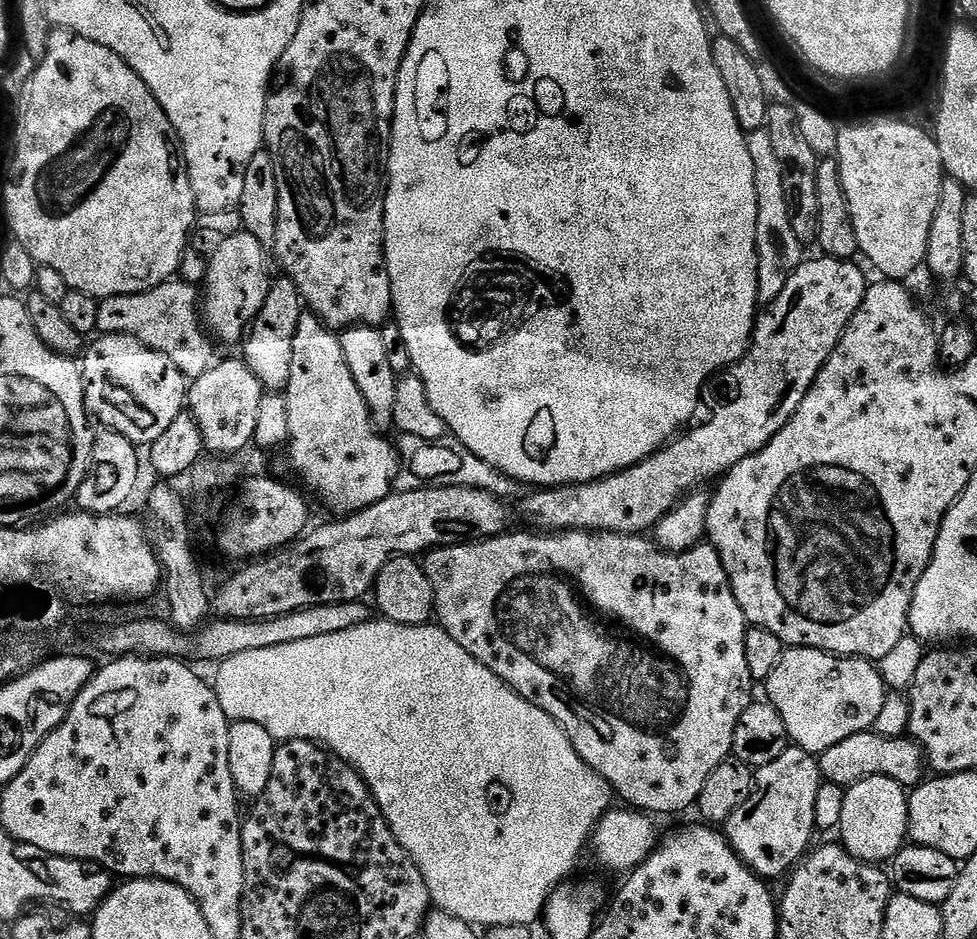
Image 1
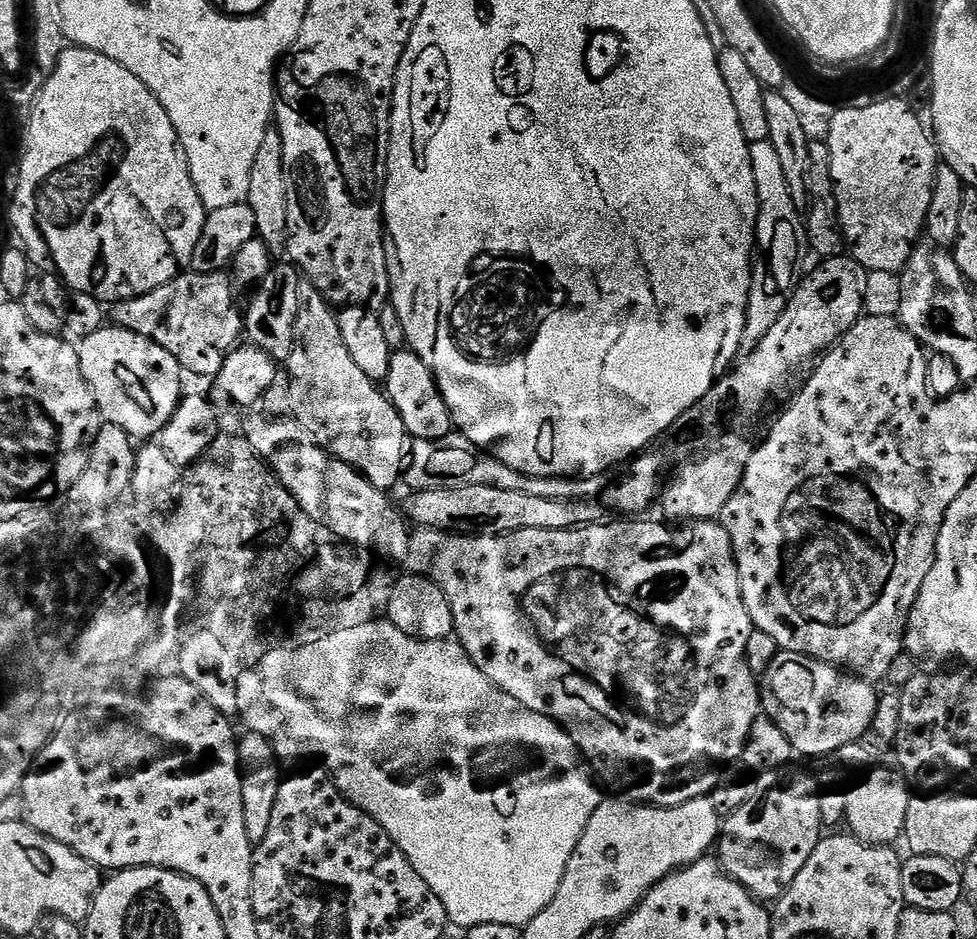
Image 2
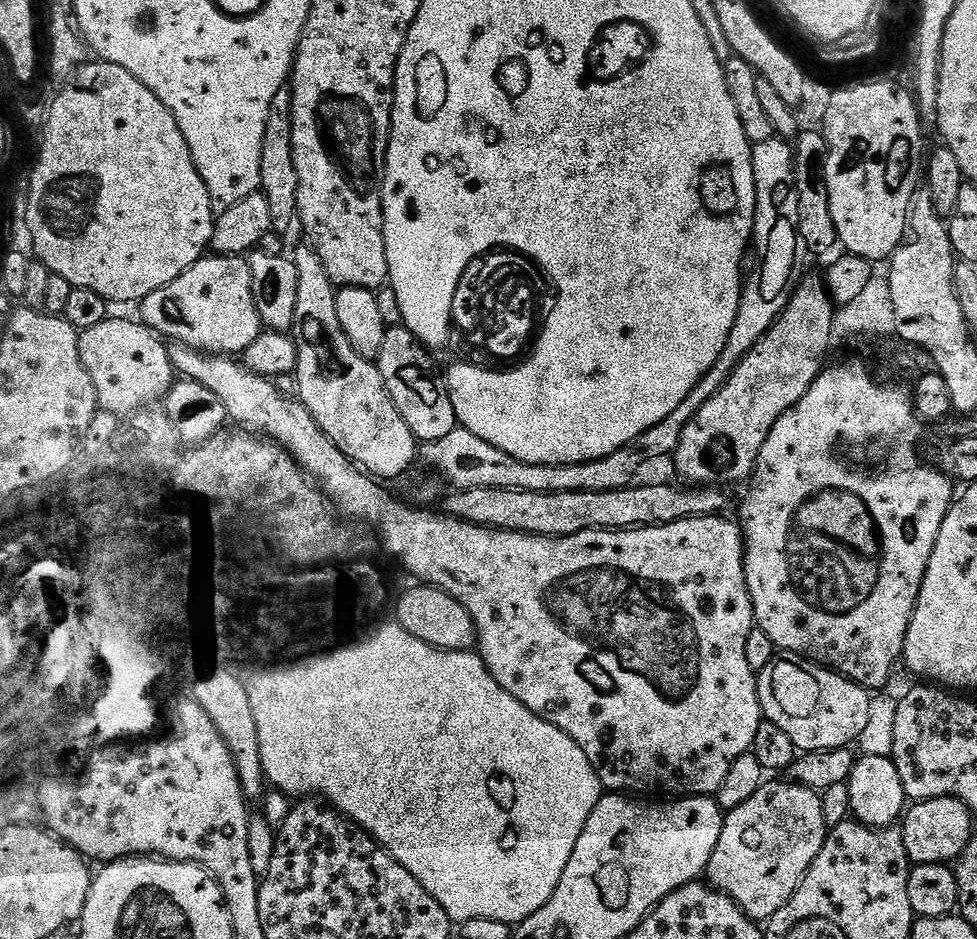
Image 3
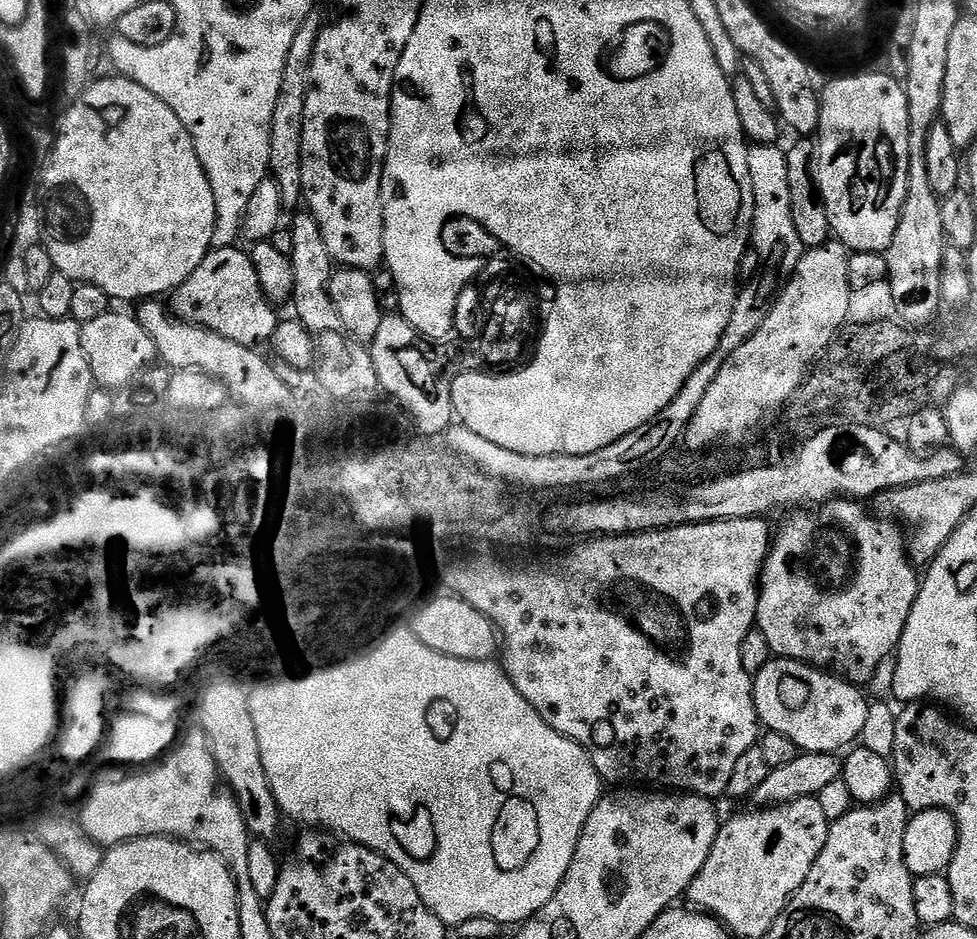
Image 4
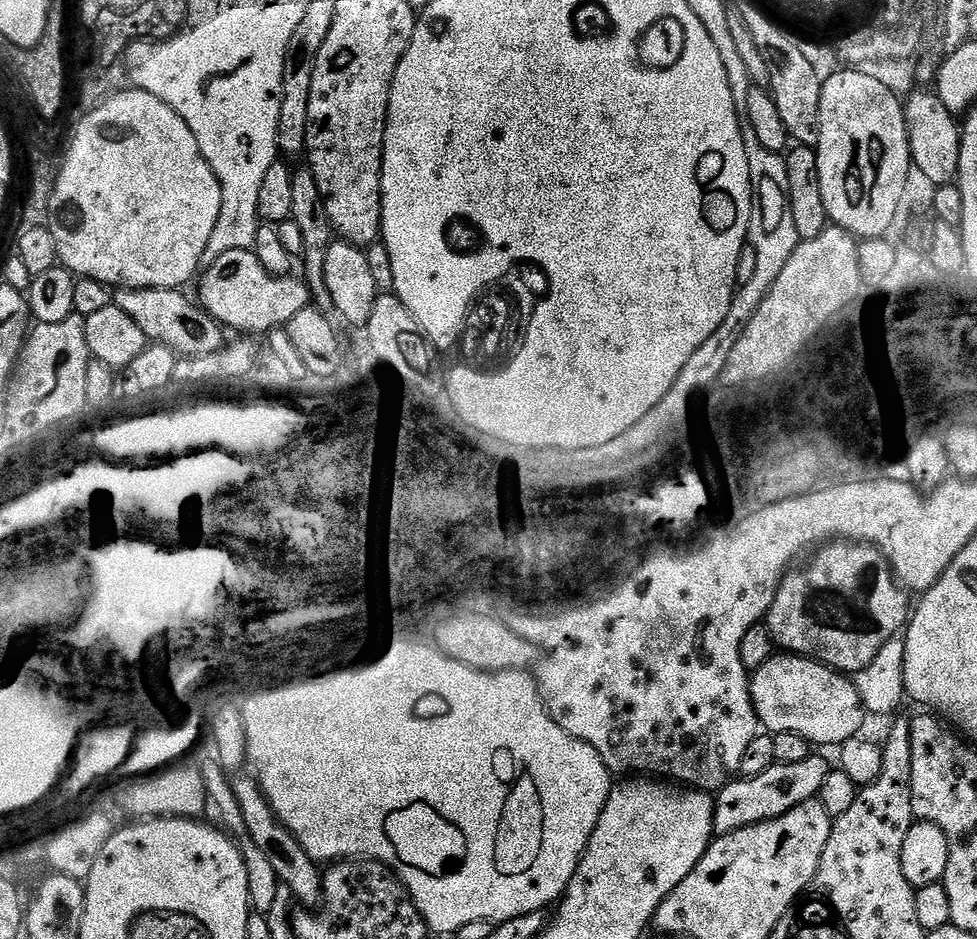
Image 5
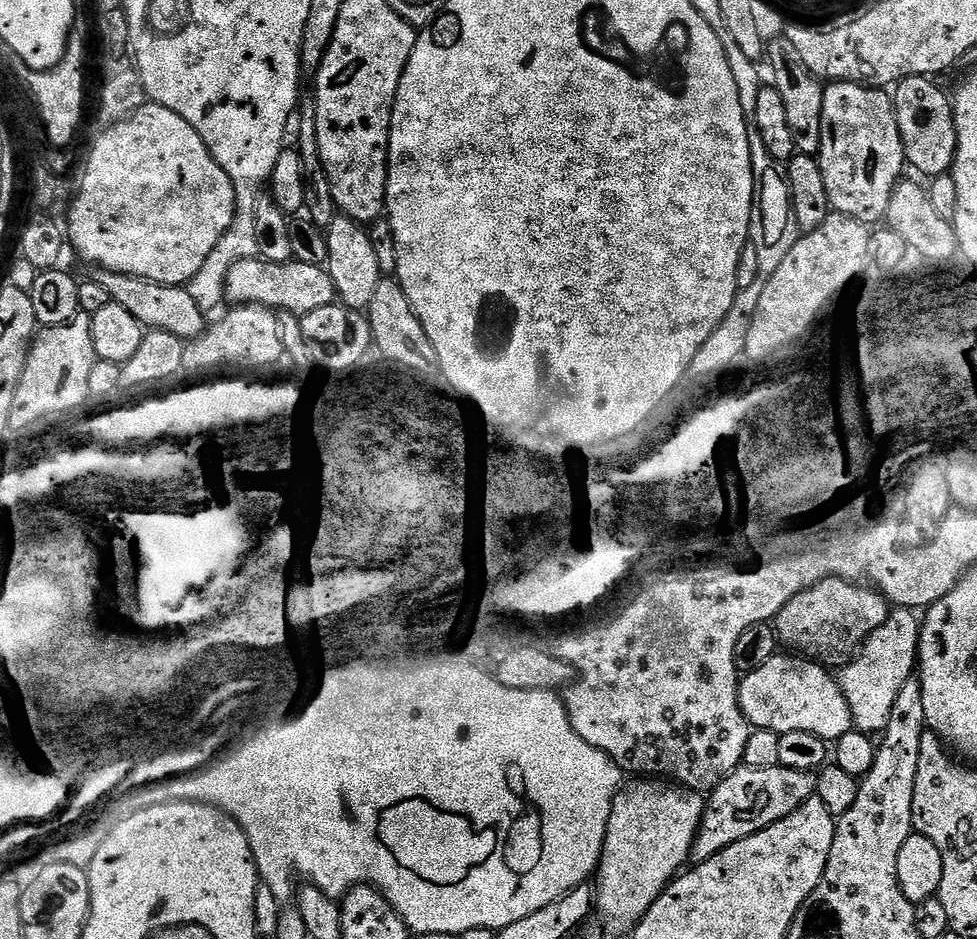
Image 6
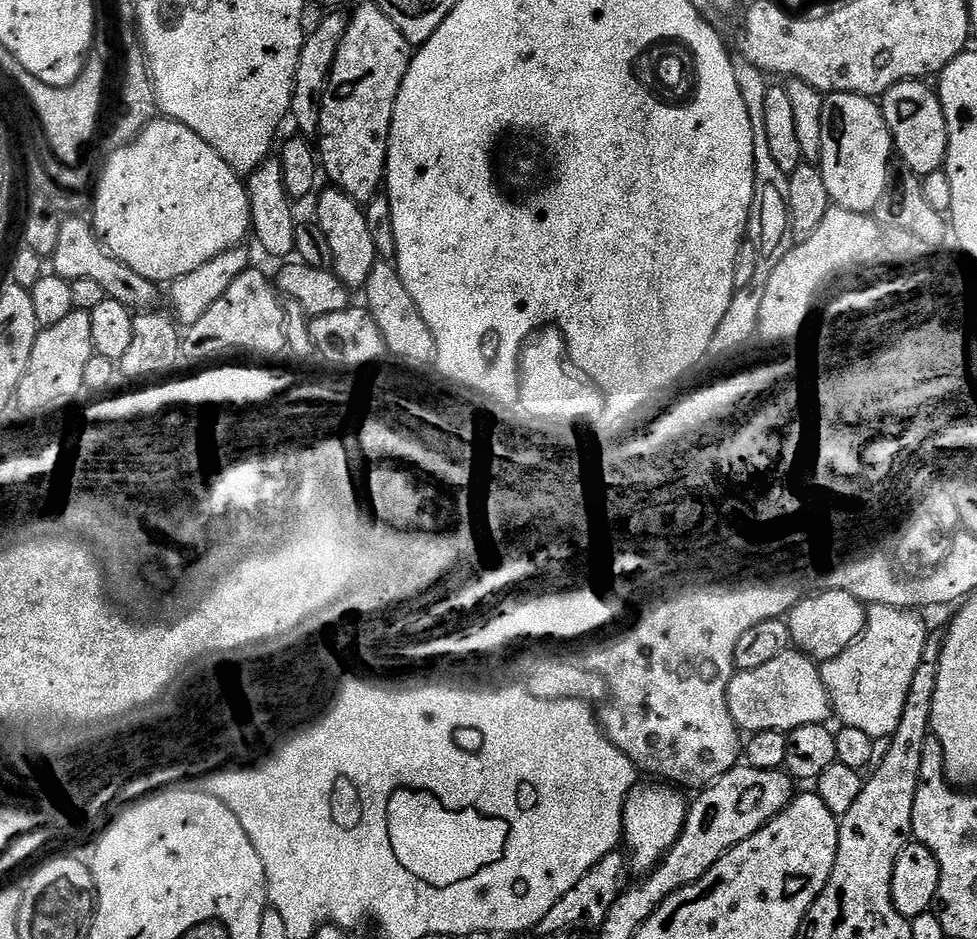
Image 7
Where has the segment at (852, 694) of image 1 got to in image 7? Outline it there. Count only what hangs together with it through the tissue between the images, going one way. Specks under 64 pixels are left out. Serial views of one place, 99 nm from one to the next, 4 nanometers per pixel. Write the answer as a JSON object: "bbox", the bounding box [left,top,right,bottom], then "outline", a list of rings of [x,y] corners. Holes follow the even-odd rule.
{"bbox":[728,650,831,734],"outline":[[[799,650],[778,654],[759,670],[736,672],[728,683],[728,713],[736,727],[748,734],[766,730],[787,734],[798,726],[825,723],[831,712],[817,661]]]}

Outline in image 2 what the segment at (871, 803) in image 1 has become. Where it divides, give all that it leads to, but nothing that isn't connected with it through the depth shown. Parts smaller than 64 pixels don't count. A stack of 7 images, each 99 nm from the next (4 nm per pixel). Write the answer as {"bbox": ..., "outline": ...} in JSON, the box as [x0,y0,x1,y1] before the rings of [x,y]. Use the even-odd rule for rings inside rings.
{"bbox":[844,767,913,845],"outline":[[[873,767],[865,780],[860,780],[846,792],[846,814],[844,824],[847,831],[867,844],[895,845],[904,835],[906,810],[913,793],[910,785],[899,771]]]}

